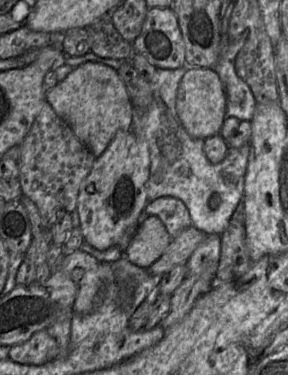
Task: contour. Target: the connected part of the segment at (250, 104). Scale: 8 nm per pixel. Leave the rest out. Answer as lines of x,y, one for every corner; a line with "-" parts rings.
230,17
221,22
220,57
213,70
219,75
226,91
226,117
235,117
240,122
251,121
256,109
255,96
249,85
236,72
236,58
249,37
249,29
240,38
232,41
229,37

